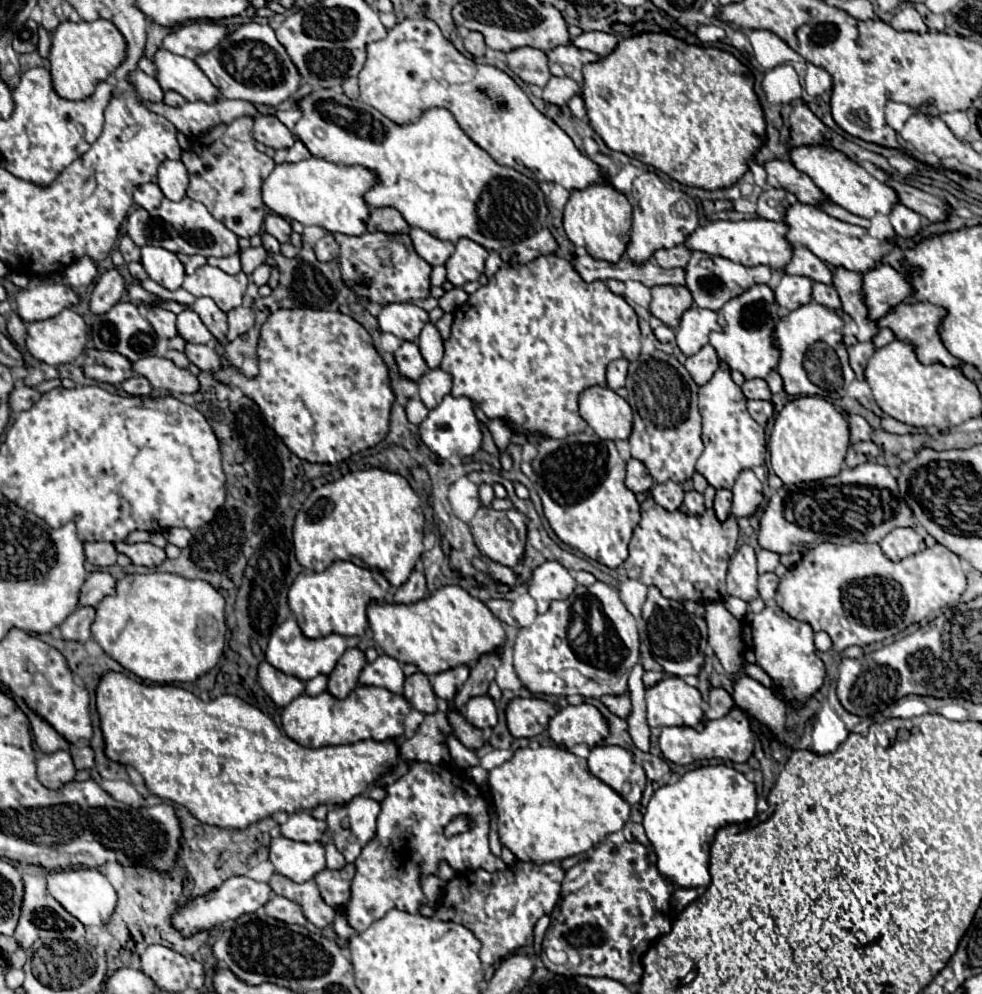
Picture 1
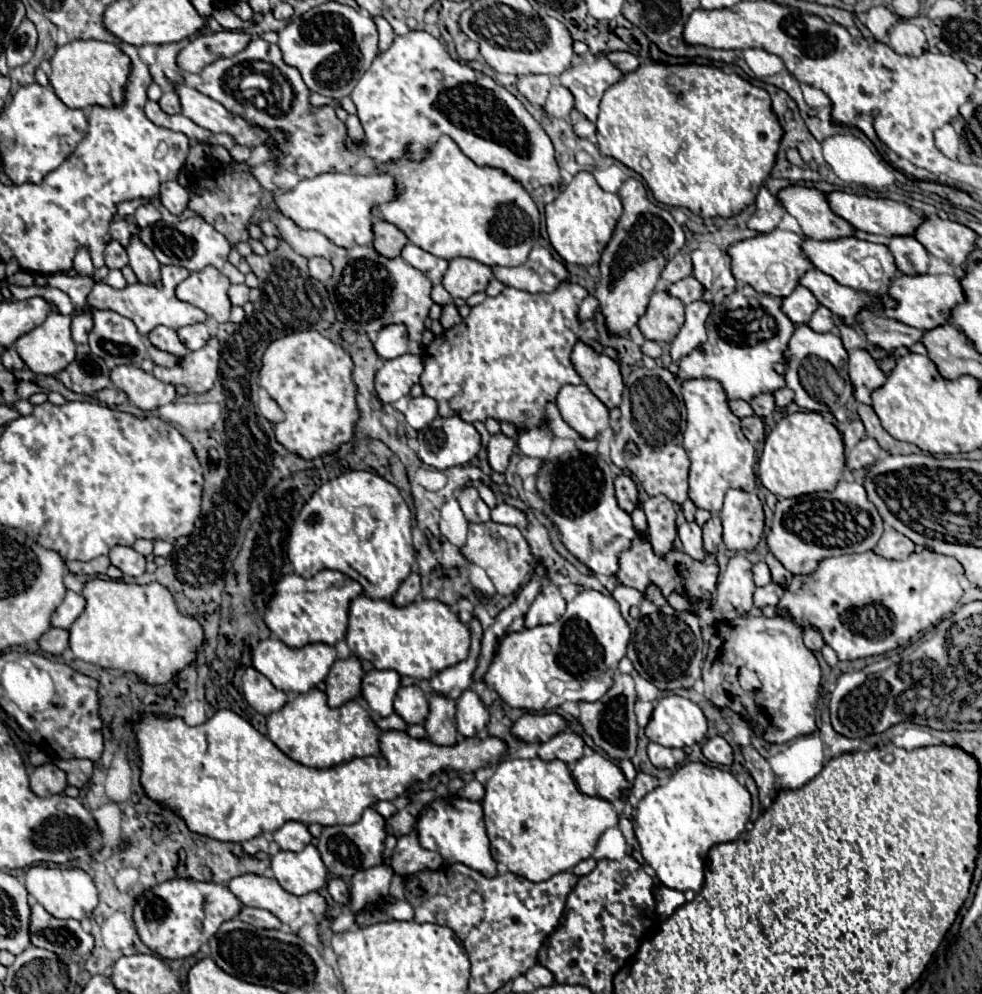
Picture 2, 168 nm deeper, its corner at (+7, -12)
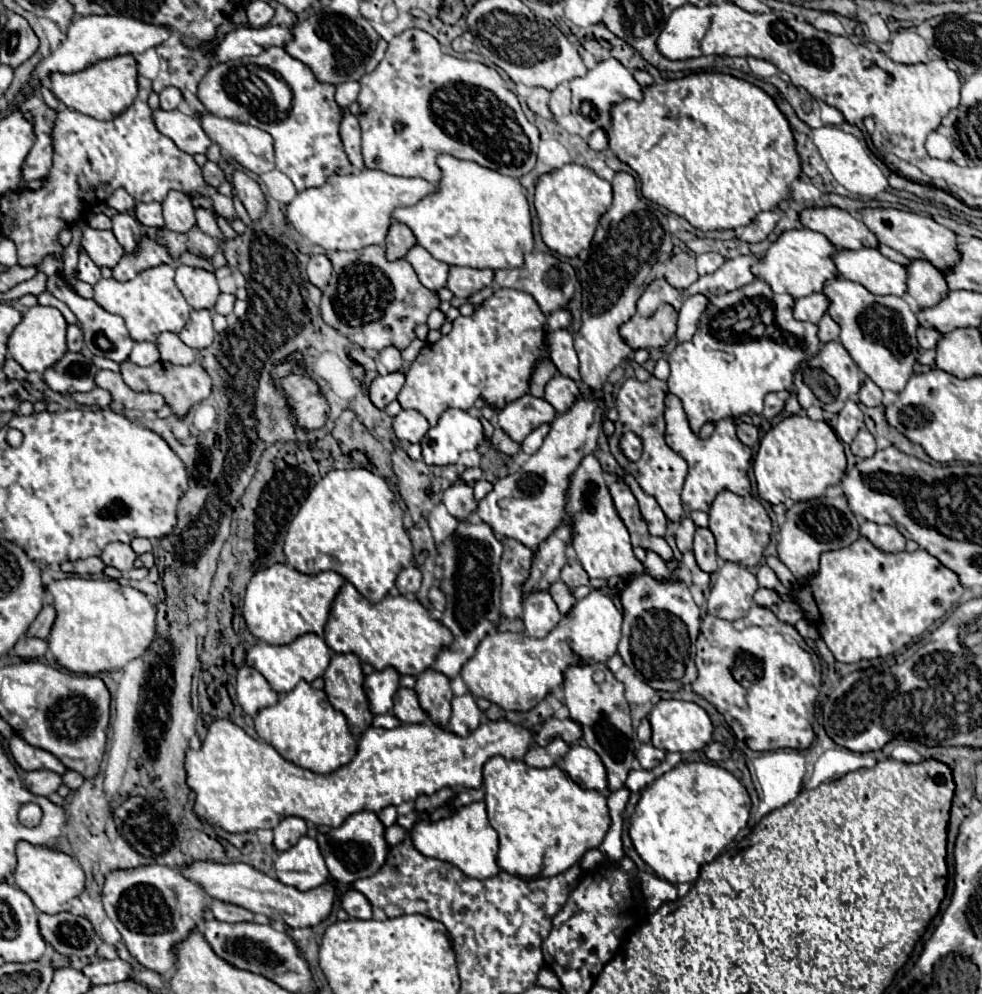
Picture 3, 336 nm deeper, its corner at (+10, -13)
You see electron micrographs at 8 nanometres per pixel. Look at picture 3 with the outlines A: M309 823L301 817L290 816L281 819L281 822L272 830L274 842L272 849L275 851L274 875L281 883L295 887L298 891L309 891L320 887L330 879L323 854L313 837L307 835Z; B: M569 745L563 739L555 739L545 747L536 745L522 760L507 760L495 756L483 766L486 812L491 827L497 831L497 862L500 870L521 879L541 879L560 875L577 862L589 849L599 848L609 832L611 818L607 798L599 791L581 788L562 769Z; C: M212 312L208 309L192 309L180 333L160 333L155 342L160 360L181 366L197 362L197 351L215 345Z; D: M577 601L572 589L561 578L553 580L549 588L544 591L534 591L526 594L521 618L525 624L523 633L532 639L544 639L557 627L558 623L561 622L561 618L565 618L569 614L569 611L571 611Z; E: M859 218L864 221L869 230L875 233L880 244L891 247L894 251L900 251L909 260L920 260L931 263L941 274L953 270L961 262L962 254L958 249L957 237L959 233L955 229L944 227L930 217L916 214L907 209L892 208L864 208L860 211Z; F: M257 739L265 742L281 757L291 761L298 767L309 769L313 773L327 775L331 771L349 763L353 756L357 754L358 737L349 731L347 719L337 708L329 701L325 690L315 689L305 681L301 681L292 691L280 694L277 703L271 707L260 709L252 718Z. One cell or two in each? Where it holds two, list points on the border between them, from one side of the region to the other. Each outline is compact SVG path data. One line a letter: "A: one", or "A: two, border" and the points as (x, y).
A: two, border (306, 834), (285, 850), (275, 853)
B: two, border (522, 759), (530, 766), (545, 767), (552, 764), (561, 766)
C: two, border (178, 334), (186, 344), (196, 351)
D: two, border (546, 590), (555, 604), (561, 617)
E: one
F: one

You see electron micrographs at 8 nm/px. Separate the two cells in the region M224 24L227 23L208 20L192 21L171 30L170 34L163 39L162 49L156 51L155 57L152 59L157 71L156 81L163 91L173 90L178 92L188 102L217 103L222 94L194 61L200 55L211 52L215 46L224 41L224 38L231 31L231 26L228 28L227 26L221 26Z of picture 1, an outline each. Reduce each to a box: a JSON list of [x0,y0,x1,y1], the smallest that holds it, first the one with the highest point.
[[162,21,231,60],[152,49,222,104]]

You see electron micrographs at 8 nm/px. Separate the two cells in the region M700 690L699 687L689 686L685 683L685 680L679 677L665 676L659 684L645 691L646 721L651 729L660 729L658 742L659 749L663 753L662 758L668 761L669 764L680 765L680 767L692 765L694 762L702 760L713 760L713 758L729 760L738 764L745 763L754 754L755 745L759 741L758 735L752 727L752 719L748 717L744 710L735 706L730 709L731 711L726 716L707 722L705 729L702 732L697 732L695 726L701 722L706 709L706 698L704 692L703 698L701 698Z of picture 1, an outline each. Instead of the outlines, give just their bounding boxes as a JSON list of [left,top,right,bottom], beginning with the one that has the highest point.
[[645,676,706,729],[659,707,759,767]]

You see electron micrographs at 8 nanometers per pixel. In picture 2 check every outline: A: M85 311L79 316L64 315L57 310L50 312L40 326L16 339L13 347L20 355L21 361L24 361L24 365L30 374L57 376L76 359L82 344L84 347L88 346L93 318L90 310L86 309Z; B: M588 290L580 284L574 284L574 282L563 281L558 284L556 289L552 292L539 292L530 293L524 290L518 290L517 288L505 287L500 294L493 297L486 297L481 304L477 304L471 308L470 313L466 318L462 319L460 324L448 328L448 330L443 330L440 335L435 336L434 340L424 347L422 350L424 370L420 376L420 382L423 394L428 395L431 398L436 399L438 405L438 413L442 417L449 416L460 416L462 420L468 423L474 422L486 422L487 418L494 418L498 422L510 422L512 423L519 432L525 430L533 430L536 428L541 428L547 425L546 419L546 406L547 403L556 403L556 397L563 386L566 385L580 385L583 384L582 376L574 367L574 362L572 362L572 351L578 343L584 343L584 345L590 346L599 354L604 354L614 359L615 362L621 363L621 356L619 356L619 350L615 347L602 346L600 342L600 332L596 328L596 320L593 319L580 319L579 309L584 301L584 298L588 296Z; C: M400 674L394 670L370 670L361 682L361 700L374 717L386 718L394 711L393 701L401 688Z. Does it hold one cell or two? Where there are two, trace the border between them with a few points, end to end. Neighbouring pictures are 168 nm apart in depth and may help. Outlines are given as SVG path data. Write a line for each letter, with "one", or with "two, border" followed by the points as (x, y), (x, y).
A: two, border (72, 315), (70, 324), (71, 337), (78, 347)
B: one
C: one

